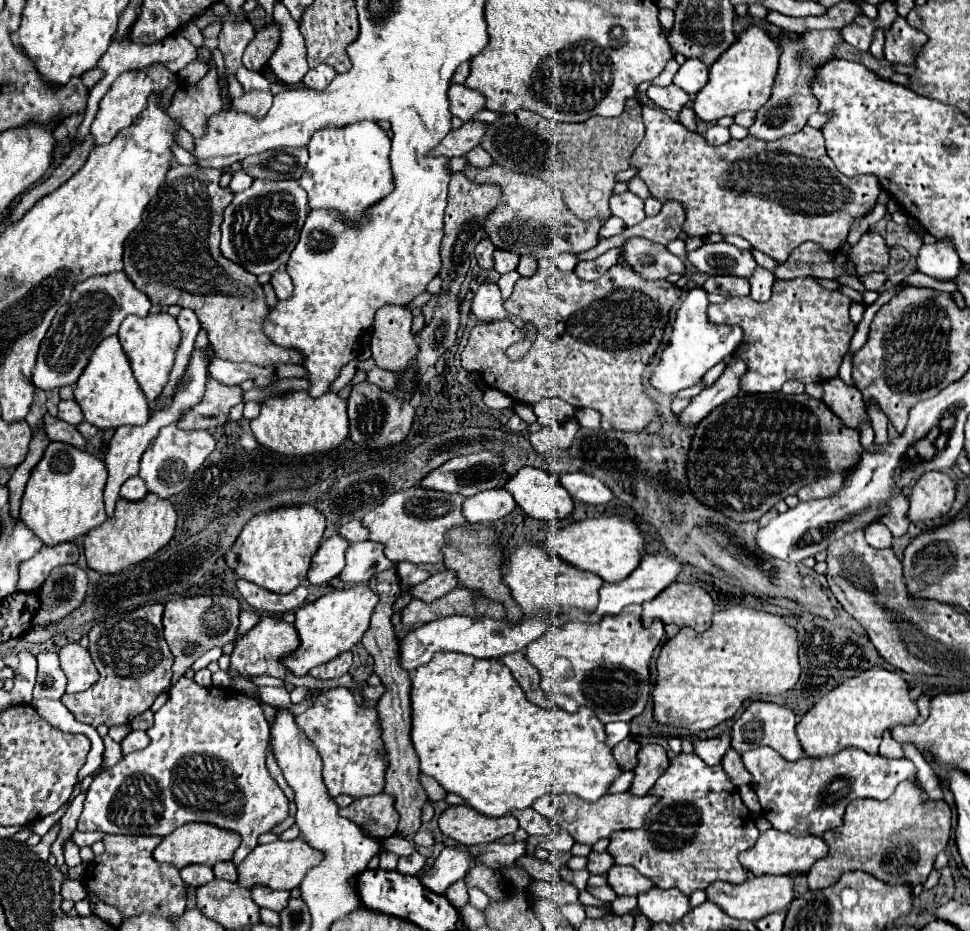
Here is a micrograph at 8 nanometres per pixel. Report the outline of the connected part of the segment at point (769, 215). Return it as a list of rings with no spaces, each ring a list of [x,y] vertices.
[[[642,104],[642,116],[644,116],[644,122],[648,122],[648,128],[646,128],[644,140],[640,142],[640,146],[638,146],[638,148],[634,150],[634,154],[632,154],[630,164],[640,168],[640,174],[638,174],[638,176],[648,184],[652,196],[656,196],[656,198],[662,200],[662,202],[664,202],[664,200],[680,200],[680,202],[684,204],[684,208],[686,208],[686,222],[684,222],[684,228],[682,228],[682,230],[684,230],[688,236],[700,236],[700,238],[704,238],[704,236],[714,234],[714,232],[720,232],[720,234],[738,234],[738,236],[746,238],[754,248],[758,248],[760,252],[768,254],[770,258],[774,258],[774,260],[778,260],[778,262],[786,262],[788,256],[790,256],[790,252],[792,252],[794,248],[798,248],[800,244],[804,244],[804,242],[814,242],[814,244],[818,244],[824,252],[836,254],[836,252],[840,250],[842,242],[848,238],[848,234],[850,234],[850,230],[852,230],[852,222],[864,218],[864,216],[870,214],[870,212],[874,210],[874,206],[876,206],[878,192],[880,192],[878,178],[876,178],[876,176],[870,176],[870,174],[866,174],[866,176],[854,176],[854,178],[842,176],[842,174],[838,172],[838,168],[834,168],[834,162],[832,162],[832,160],[828,158],[828,154],[826,154],[822,132],[816,130],[816,128],[812,128],[812,126],[804,126],[798,134],[794,134],[794,136],[784,136],[784,138],[774,140],[774,142],[764,142],[764,140],[756,140],[756,138],[748,136],[748,138],[744,138],[744,140],[730,140],[730,142],[726,142],[726,144],[722,144],[722,146],[710,146],[698,132],[686,130],[680,122],[672,120],[666,112],[658,112],[658,110],[652,110],[652,108],[648,108],[648,106]]]

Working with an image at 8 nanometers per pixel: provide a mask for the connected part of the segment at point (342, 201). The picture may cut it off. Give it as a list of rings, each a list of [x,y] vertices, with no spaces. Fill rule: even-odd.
[[[374,120],[348,126],[330,126],[314,132],[308,144],[310,160],[300,178],[308,192],[310,208],[338,210],[348,222],[360,220],[362,212],[382,200],[392,190],[390,172],[390,138]]]

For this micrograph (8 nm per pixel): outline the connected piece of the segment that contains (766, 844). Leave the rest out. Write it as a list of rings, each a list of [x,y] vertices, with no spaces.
[[[770,828],[760,834],[758,842],[742,852],[738,858],[742,866],[746,866],[752,874],[762,876],[762,874],[800,874],[808,872],[812,864],[818,858],[824,858],[828,854],[828,844],[820,836],[794,836],[790,832],[778,832],[776,828]]]

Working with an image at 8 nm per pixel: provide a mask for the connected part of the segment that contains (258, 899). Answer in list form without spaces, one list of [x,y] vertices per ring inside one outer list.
[[[258,886],[258,888],[252,888],[252,898],[258,906],[266,906],[266,908],[280,912],[288,904],[290,892],[274,892],[272,888]]]

